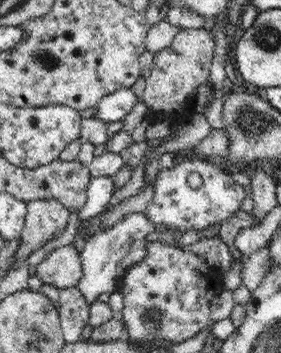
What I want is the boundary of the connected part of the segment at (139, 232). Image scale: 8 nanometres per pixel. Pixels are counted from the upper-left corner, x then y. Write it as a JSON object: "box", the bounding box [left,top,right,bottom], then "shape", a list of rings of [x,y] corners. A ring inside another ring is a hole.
{"box":[79,212,157,306],"shape":[[[133,212],[125,216],[121,222],[117,222],[113,228],[105,228],[103,232],[93,234],[81,252],[81,264],[83,264],[83,278],[79,282],[79,290],[85,296],[87,304],[93,306],[101,294],[115,294],[119,286],[115,286],[115,272],[117,264],[129,254],[131,244],[137,240],[145,240],[149,234],[153,234],[157,228],[157,222],[151,222],[145,212]]]}

